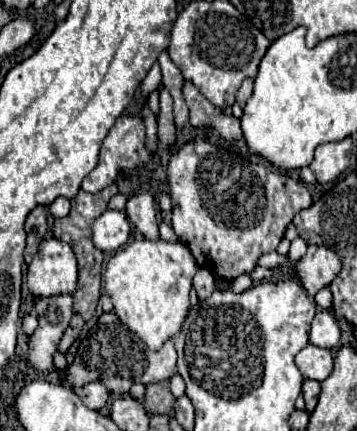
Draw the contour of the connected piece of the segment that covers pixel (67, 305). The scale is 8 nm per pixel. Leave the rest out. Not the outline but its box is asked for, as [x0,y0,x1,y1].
[29,294,73,374]

